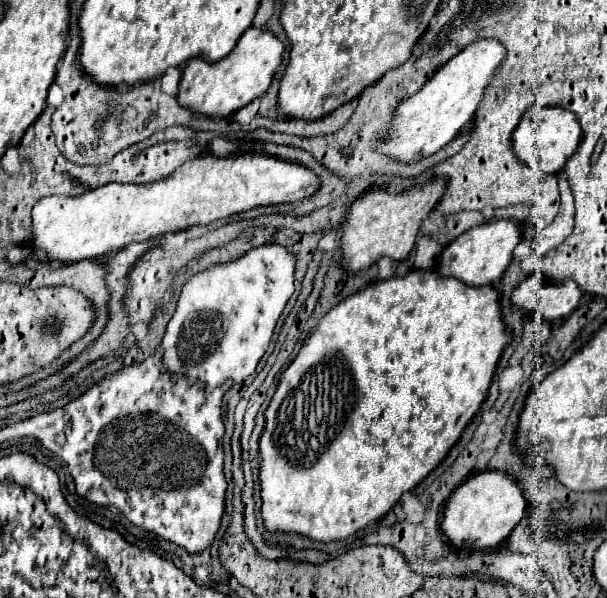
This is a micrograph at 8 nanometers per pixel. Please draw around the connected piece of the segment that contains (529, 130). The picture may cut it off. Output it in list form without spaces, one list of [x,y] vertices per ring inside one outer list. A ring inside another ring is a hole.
[[[560,106],[528,108],[512,134],[514,154],[518,154],[520,162],[526,162],[526,164],[534,162],[546,174],[558,174],[566,166],[568,158],[576,152],[580,140],[582,140],[582,128],[576,114]]]

